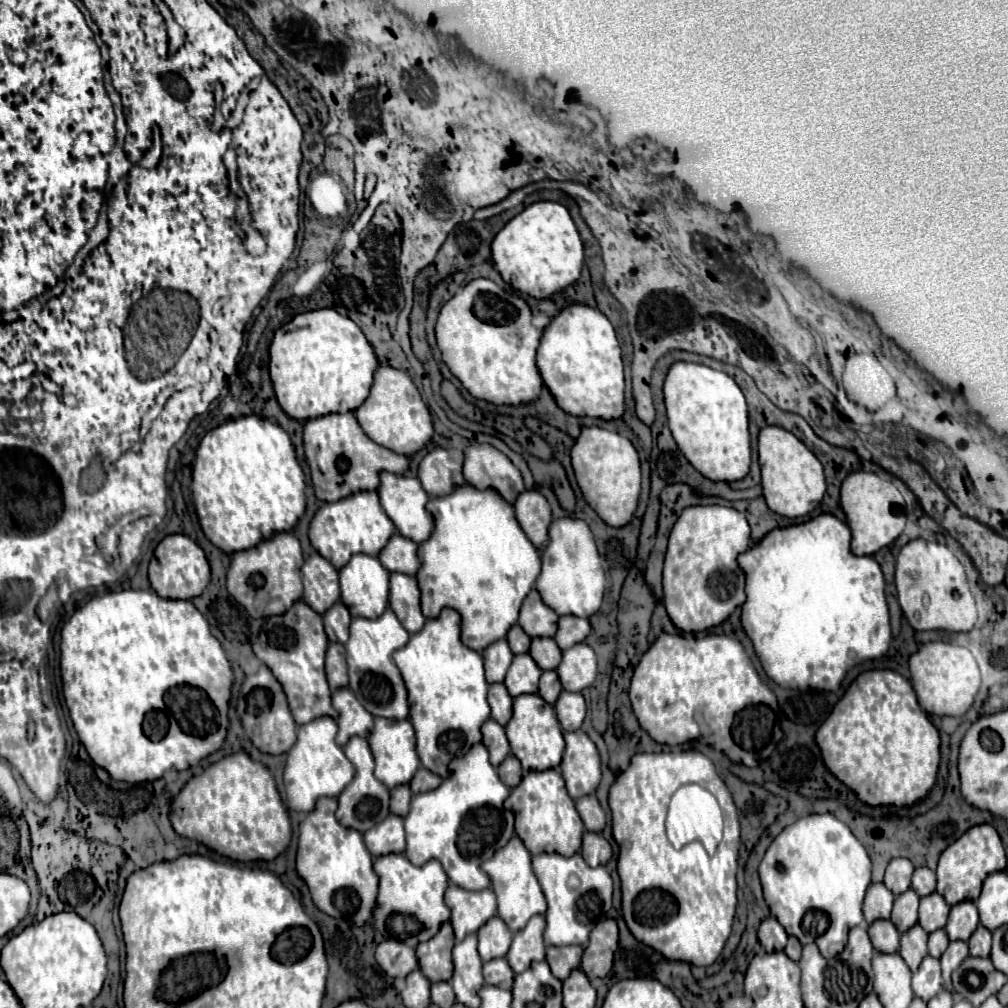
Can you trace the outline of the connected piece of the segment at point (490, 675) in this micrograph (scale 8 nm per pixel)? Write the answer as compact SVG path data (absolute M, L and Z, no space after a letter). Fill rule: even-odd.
M500 639L500 641L492 643L492 647L486 647L482 651L482 657L484 657L486 681L488 683L502 683L510 663L512 663L512 657L514 657L514 653L508 647L508 641Z

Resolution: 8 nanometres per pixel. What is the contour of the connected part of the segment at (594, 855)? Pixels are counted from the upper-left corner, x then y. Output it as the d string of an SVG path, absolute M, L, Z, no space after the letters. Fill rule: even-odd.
M584 831L580 855L584 855L584 861L586 861L590 867L598 867L598 865L604 865L604 863L610 861L610 857L612 857L612 847L610 847L610 843L608 843L600 833Z

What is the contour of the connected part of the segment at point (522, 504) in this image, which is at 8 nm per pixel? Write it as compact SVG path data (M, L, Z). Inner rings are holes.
M534 489L522 491L516 497L514 509L522 531L528 535L532 545L542 551L548 543L548 525L552 523L552 513L546 497Z

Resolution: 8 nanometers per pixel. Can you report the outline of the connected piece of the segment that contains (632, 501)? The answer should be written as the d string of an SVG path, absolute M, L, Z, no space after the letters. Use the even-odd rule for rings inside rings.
M582 427L572 447L572 467L584 499L598 517L610 527L624 527L632 519L640 497L640 459L634 445L614 431Z

